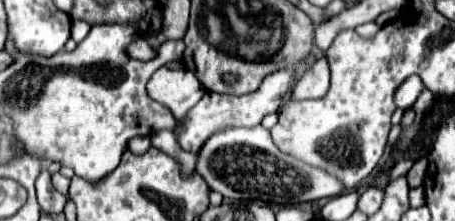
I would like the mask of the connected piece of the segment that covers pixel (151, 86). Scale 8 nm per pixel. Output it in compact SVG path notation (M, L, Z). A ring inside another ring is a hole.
M162 66L148 80L148 94L166 104L178 120L202 98L202 94L196 94L196 88L200 88L200 82L188 68Z

